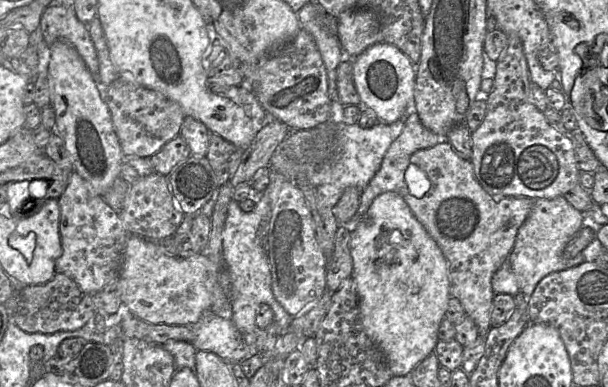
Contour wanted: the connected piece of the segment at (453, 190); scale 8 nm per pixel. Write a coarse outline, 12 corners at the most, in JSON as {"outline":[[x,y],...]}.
{"outline":[[447,140],[413,153],[402,196],[491,328],[492,277],[534,200],[497,199]]}

